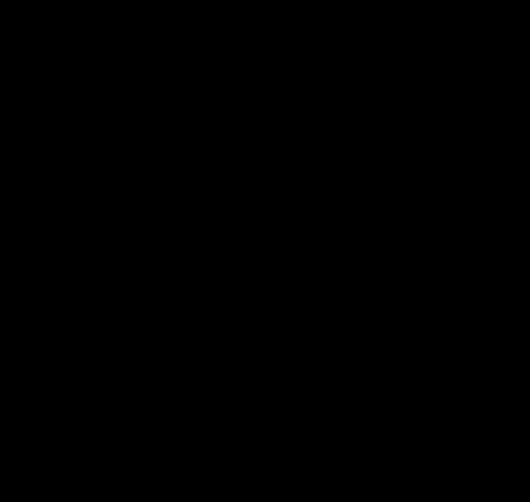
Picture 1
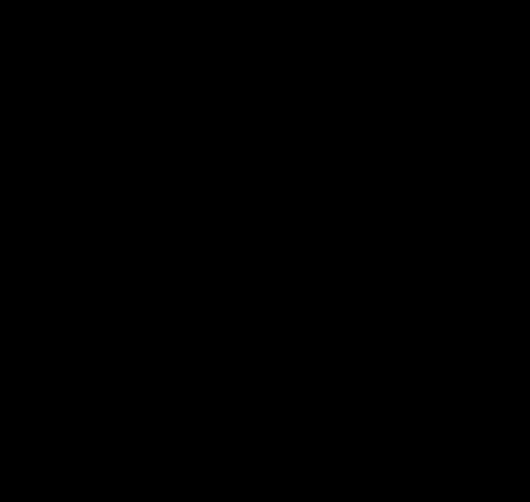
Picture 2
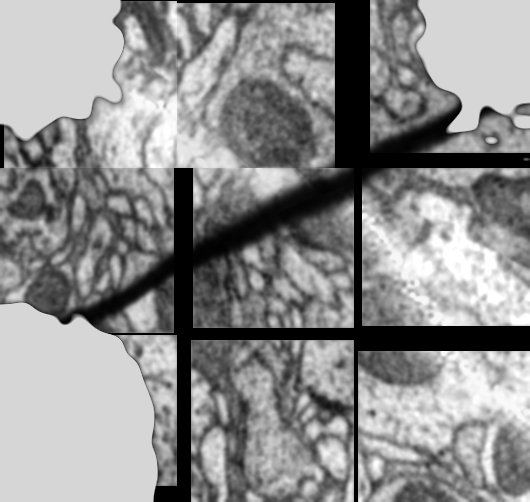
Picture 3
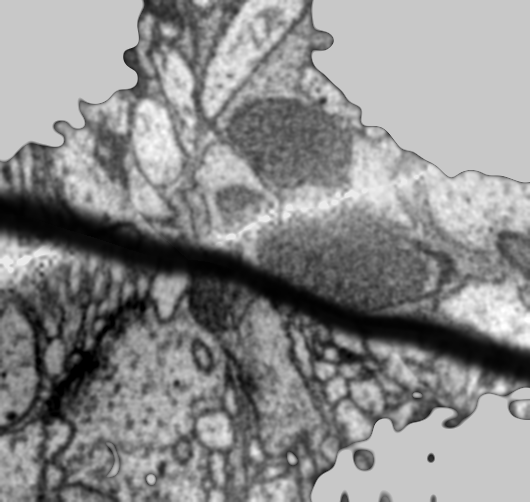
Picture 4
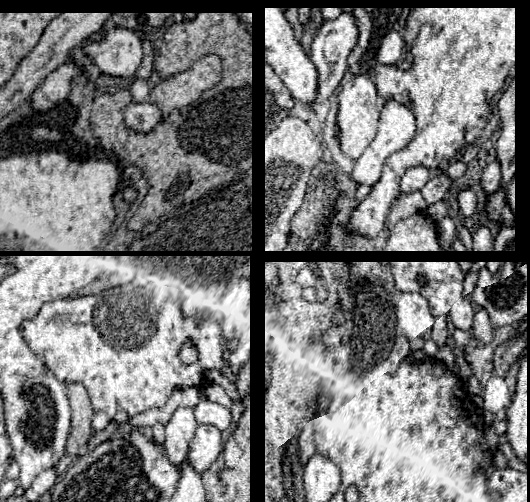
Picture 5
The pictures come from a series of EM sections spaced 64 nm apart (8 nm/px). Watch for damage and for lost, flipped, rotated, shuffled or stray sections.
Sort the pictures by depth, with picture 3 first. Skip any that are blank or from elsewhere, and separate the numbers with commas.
3, 5, 4

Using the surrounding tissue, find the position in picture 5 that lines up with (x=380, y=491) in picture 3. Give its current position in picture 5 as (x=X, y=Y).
(x=158, y=462)

